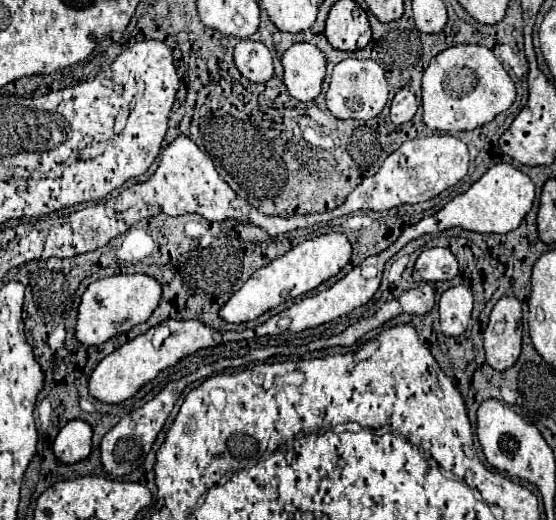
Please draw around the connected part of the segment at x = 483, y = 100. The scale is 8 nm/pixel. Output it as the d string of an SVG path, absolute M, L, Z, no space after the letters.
M478 44L452 46L432 58L422 76L424 124L430 130L462 132L488 124L500 112L506 112L516 100L516 88L502 62Z

